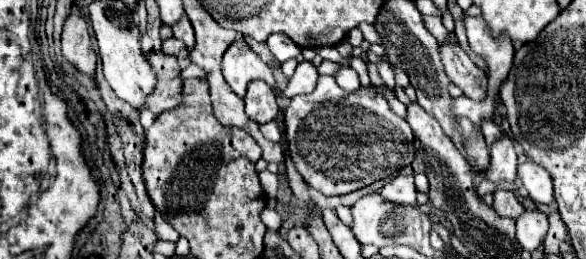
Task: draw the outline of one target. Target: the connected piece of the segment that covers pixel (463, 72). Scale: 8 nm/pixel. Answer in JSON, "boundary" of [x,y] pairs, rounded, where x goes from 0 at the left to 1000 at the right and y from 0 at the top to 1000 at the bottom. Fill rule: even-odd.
{"boundary":[[[768,124],[768,154],[754,170],[754,239],[761,286],[768,293],[771,324],[785,332],[792,363],[812,394],[826,386],[833,363],[833,293],[802,232],[802,216],[785,185],[778,162],[778,131]]]}

